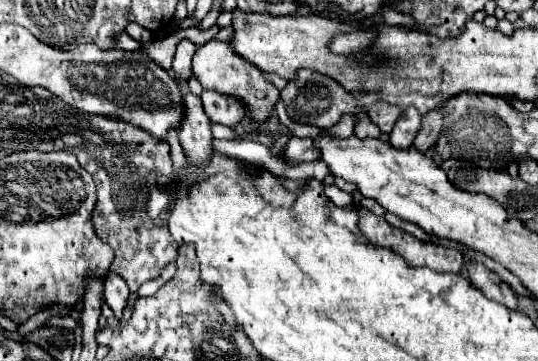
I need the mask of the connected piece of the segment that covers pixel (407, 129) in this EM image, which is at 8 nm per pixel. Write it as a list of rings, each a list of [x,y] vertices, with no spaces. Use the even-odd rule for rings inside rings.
[[[407,110],[407,118],[399,118],[395,128],[391,130],[391,144],[397,148],[411,148],[415,136],[421,130],[421,116],[417,110]]]

